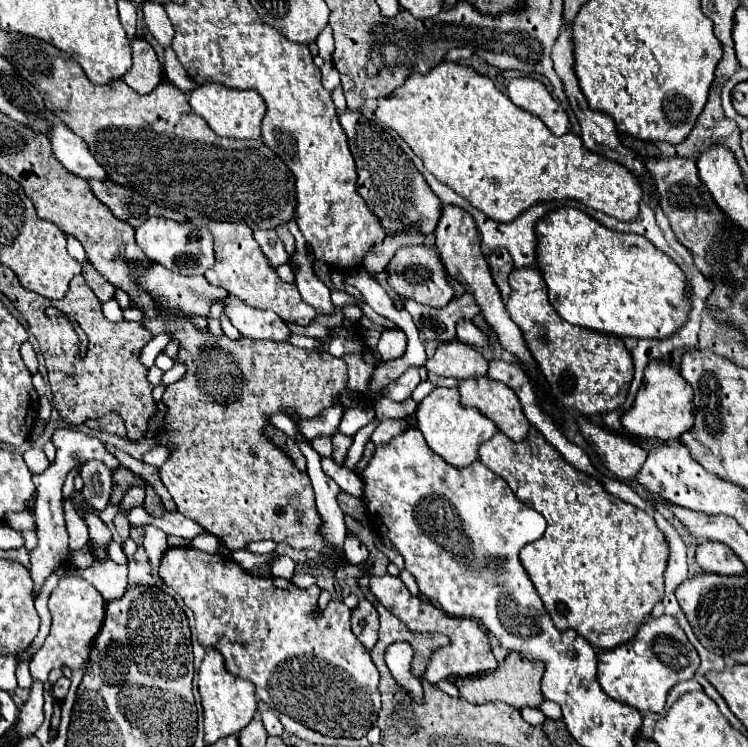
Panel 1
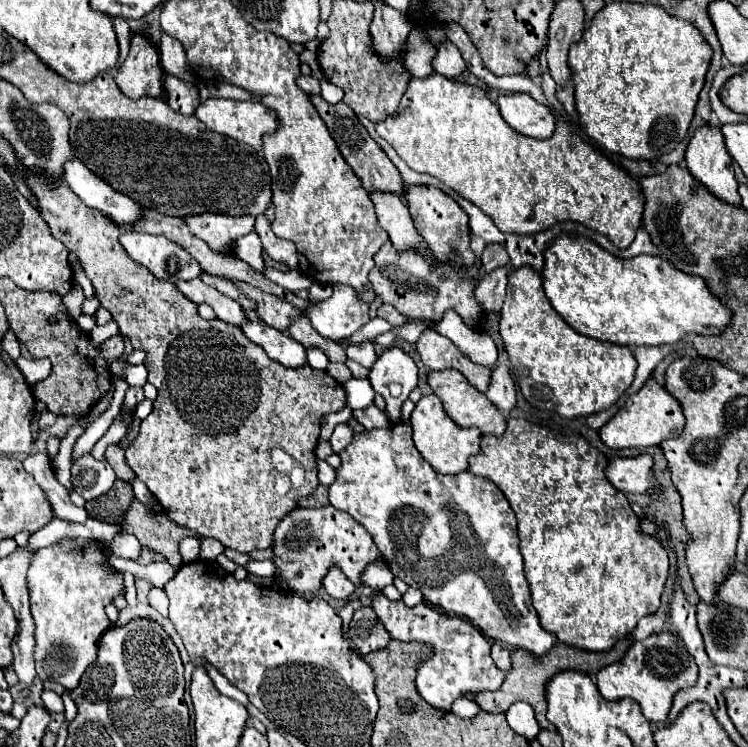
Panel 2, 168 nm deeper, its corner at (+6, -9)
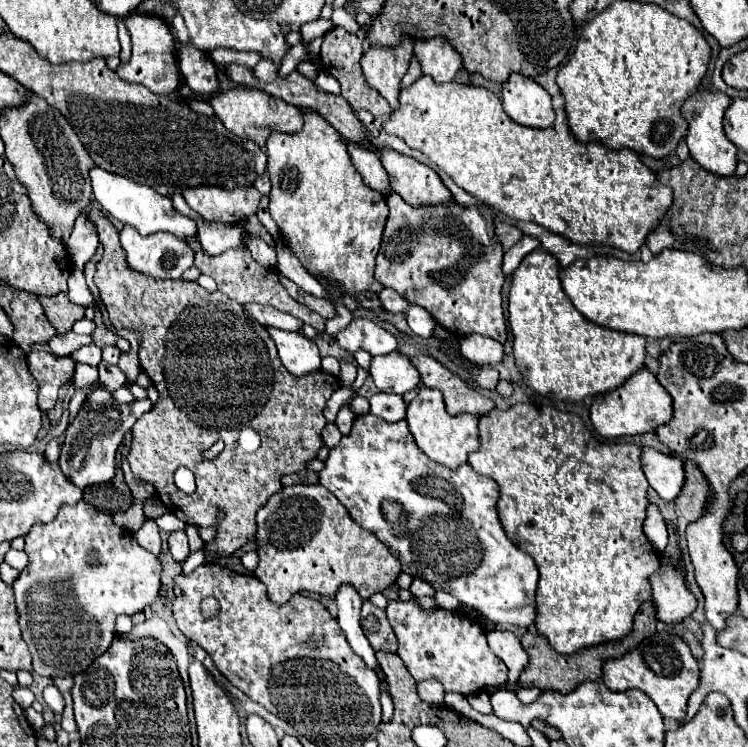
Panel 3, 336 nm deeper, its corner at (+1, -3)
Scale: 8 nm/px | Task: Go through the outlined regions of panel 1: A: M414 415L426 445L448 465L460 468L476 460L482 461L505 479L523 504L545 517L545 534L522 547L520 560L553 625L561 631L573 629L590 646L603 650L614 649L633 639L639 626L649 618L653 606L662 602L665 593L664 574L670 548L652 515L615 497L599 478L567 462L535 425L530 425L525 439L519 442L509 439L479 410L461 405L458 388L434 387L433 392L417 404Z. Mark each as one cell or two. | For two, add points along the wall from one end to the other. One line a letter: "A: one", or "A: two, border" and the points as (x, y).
A: two, border (498, 430), (478, 447), (478, 459)

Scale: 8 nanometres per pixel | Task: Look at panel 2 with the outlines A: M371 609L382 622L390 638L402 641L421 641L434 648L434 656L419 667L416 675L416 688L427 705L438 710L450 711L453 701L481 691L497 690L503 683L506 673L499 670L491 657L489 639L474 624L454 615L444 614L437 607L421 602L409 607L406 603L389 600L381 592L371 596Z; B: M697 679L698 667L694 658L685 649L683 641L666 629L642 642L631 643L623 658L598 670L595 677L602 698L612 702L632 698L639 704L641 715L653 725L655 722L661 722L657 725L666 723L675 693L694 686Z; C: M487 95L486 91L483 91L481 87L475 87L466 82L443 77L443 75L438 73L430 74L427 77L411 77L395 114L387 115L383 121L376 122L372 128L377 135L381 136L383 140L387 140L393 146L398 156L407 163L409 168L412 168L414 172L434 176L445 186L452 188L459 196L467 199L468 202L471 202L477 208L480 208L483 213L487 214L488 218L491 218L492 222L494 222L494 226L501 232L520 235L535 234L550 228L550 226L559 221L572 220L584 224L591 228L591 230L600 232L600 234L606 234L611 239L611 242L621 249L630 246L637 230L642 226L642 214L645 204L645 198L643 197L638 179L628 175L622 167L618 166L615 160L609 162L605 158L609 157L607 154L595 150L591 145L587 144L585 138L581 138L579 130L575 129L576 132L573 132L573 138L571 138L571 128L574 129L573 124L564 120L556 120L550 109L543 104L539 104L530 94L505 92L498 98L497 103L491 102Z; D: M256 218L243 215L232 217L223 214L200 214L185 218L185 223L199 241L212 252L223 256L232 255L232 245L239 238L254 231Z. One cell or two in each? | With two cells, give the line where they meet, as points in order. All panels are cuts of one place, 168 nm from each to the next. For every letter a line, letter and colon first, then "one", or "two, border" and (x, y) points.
A: one
B: one
C: two, border (497, 103), (502, 119), (522, 135), (536, 139), (548, 138), (554, 132), (556, 120)
D: one

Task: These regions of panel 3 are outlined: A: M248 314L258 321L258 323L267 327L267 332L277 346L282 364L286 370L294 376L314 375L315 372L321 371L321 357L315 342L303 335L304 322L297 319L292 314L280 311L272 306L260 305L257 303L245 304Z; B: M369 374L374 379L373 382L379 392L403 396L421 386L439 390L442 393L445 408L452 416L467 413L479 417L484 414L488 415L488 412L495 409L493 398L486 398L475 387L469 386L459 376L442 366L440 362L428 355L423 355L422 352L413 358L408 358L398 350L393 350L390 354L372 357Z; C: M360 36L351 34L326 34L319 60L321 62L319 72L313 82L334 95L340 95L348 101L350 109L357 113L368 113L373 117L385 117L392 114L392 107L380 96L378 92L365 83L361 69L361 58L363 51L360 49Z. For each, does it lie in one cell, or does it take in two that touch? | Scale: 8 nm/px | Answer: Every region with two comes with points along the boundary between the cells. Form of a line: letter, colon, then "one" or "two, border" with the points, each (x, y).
A: two, border (267, 327), (271, 326), (293, 331), (302, 335)
B: two, border (409, 358), (409, 361), (420, 376), (420, 383), (422, 385)
C: two, border (320, 68), (323, 67), (337, 81), (340, 86), (339, 94)

